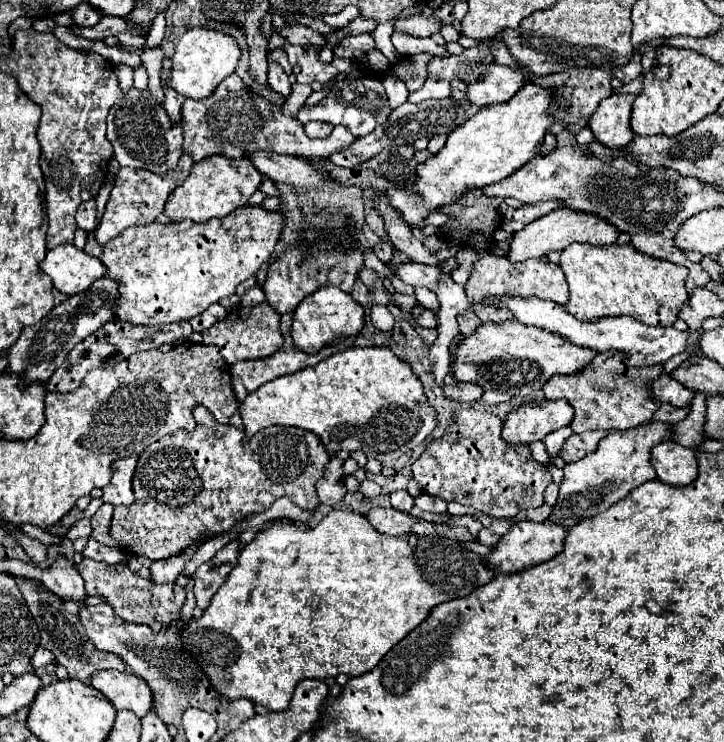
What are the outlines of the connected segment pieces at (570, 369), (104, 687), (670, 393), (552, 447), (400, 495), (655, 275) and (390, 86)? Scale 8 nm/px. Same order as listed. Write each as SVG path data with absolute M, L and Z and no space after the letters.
M508 320L504 324L482 324L474 336L462 338L456 348L456 358L452 372L460 382L480 384L484 390L510 392L512 396L530 396L542 390L548 378L556 374L576 374L584 370L598 352L592 348L580 348L564 336L544 332L542 328L532 328L520 324L518 320Z
M100 670L92 676L90 686L100 690L116 710L132 710L142 718L152 708L152 692L148 684L134 674Z
M660 376L654 382L654 396L660 402L668 402L668 404L674 404L674 406L682 408L682 406L688 406L692 402L694 392L680 386L680 382L670 378L670 376Z
M566 426L566 428L560 428L560 430L556 430L556 432L552 432L552 434L548 434L546 438L544 438L544 444L546 444L546 448L548 448L548 456L550 458L556 458L558 454L560 454L560 448L562 448L562 444L566 442L566 438L572 434L572 430Z
M406 490L392 492L390 494L390 502L392 502L392 508L402 510L402 512L410 512L410 508L414 506L414 500L412 500L412 496Z
M572 244L562 250L560 268L570 284L570 300L564 308L578 320L598 320L628 314L648 326L672 326L678 320L680 308L690 296L684 286L688 276L686 266L640 254L630 244L612 244L606 248Z
M384 72L384 78L382 84L386 88L386 94L388 94L388 104L390 108L398 108L402 106L406 100L408 100L408 88L402 80L396 80L396 76L392 76L392 72Z

